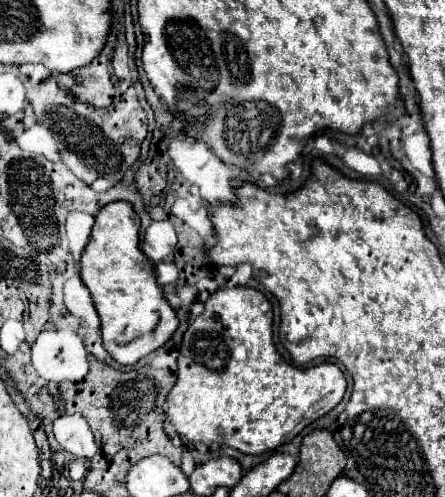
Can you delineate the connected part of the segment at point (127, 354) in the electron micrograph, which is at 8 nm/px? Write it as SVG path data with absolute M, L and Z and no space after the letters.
M114 201L100 209L90 241L80 259L84 285L90 289L102 319L104 349L120 365L132 365L162 347L178 329L176 311L156 283L154 265L140 249L140 219L128 201Z

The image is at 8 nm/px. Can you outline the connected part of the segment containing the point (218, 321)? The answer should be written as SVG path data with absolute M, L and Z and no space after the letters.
M218 289L206 301L206 309L200 319L202 327L188 327L184 333L176 371L178 381L166 399L168 417L172 419L178 435L188 441L206 441L208 445L230 441L230 447L242 453L262 455L292 441L304 427L332 411L342 401L346 379L338 365L320 363L300 369L278 355L272 341L272 305L258 289Z

